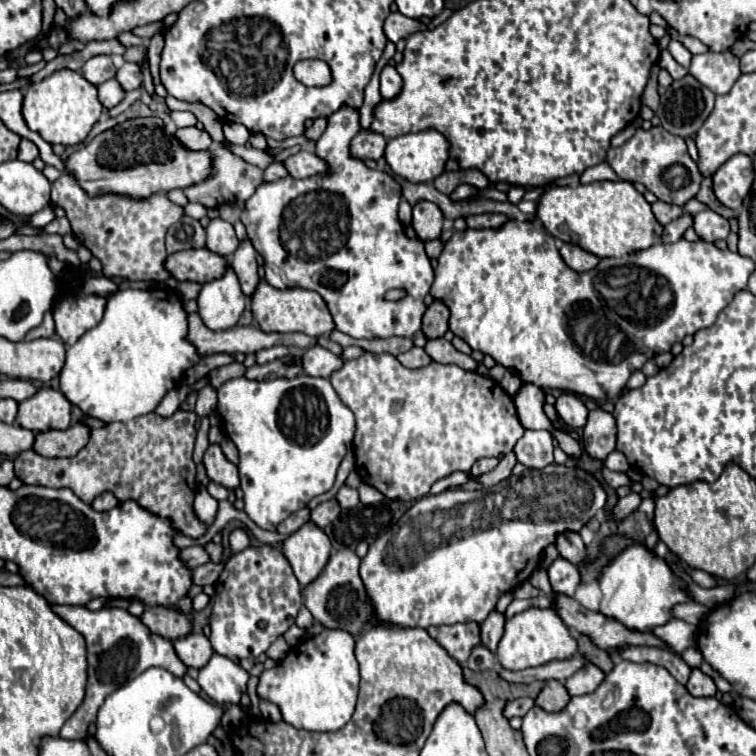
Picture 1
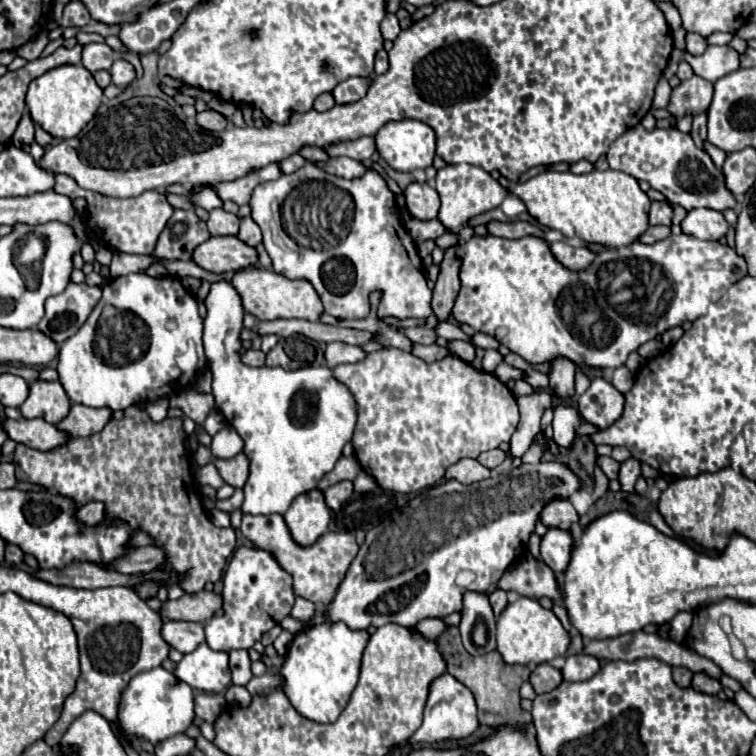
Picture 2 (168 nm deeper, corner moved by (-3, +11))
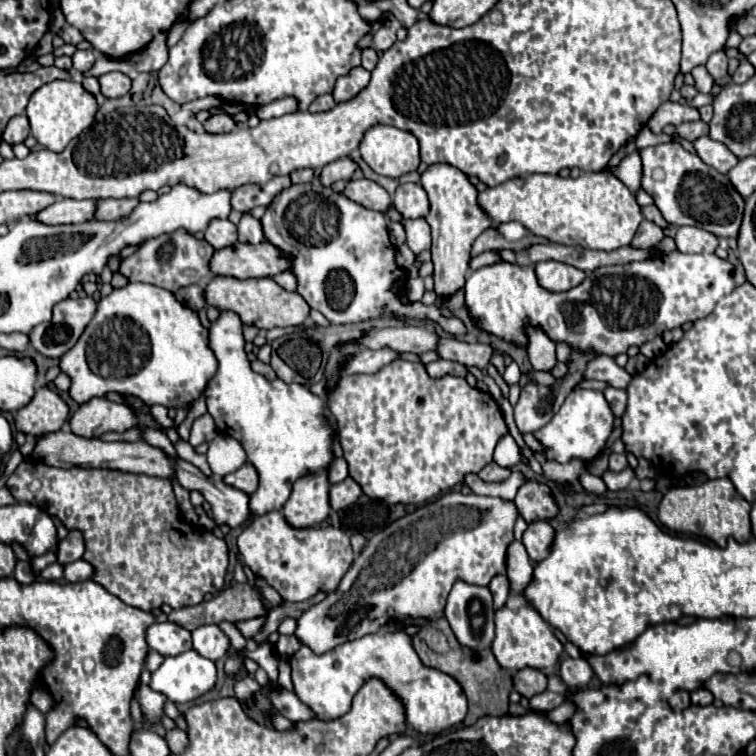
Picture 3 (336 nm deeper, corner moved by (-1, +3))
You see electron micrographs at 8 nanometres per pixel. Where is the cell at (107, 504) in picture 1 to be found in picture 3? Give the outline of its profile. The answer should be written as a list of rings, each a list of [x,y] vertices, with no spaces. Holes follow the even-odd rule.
[[[68,532],[68,536],[64,540],[58,542],[58,564],[66,566],[70,562],[80,560],[84,554],[84,540],[80,532]]]

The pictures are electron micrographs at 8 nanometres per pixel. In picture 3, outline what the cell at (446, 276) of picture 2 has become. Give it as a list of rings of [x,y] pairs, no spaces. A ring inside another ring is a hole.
[[[432,164],[426,172],[420,174],[420,184],[428,194],[430,212],[426,222],[432,228],[432,264],[434,264],[434,292],[438,294],[438,302],[446,296],[454,294],[464,286],[466,272],[470,270],[470,248],[472,242],[490,228],[492,220],[484,214],[484,210],[476,202],[476,188],[468,182],[466,174],[450,164]]]

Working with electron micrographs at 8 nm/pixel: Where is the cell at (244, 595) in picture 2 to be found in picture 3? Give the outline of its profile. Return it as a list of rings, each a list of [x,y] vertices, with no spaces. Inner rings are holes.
[[[200,626],[192,630],[192,648],[208,660],[218,660],[228,652],[230,640],[218,626]]]

